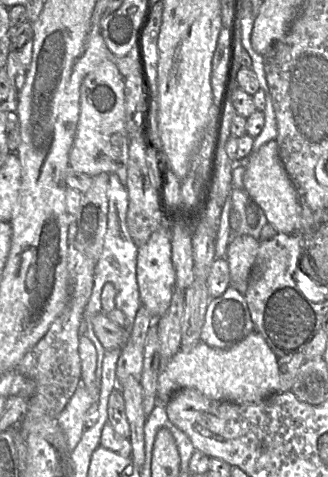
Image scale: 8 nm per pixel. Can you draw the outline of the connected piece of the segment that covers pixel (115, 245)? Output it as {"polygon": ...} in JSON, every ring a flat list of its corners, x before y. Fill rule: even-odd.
{"polygon":[[115,173,109,174,107,195,109,201,107,230,104,236,102,254,95,265,94,284,90,300,84,311,84,318,85,320,91,320,95,315,102,313,102,290,107,282,111,282,117,291,116,308,125,314,129,325,124,329,129,334,131,333,136,314,142,306,136,272,138,247,129,234,126,222,129,203,127,188,121,183]]}

